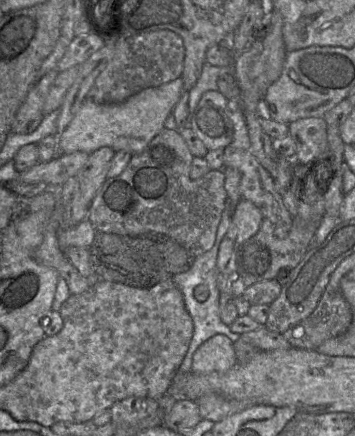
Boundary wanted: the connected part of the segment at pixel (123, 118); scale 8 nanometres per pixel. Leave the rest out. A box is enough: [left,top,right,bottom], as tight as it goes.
[60,76,184,153]

